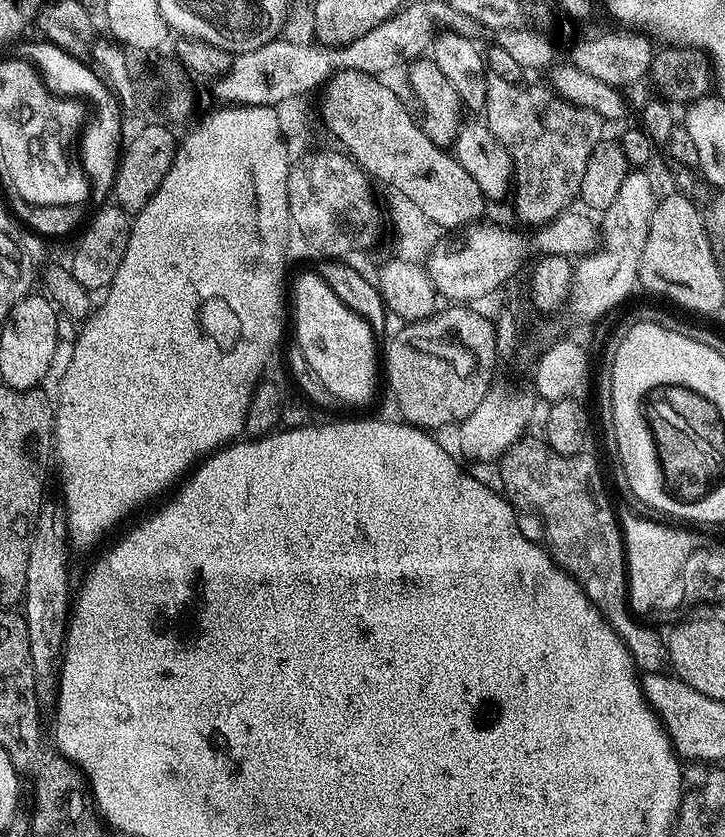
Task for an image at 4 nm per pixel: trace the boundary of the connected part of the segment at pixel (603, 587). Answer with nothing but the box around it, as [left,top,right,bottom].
[499,455,668,674]

